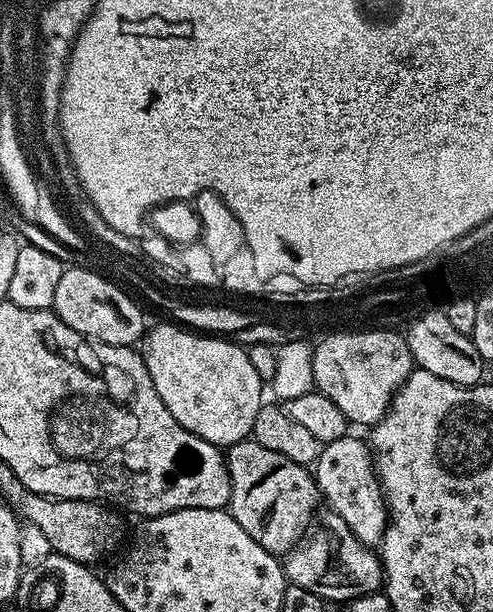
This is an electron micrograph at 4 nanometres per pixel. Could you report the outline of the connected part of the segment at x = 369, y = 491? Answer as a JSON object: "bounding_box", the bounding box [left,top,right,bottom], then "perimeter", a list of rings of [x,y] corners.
{"bounding_box":[312,434,388,546],"perimeter":[[[347,434],[321,445],[312,471],[321,499],[330,503],[329,511],[344,521],[360,543],[367,546],[381,545],[388,509],[369,443],[365,439],[357,440],[353,434]]]}

